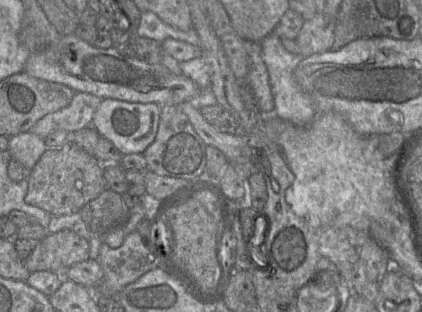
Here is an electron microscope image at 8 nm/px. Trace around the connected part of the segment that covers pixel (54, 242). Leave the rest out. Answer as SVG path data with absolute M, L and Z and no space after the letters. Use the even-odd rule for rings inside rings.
M71 230L49 233L41 243L53 253L63 269L89 259L89 242Z

